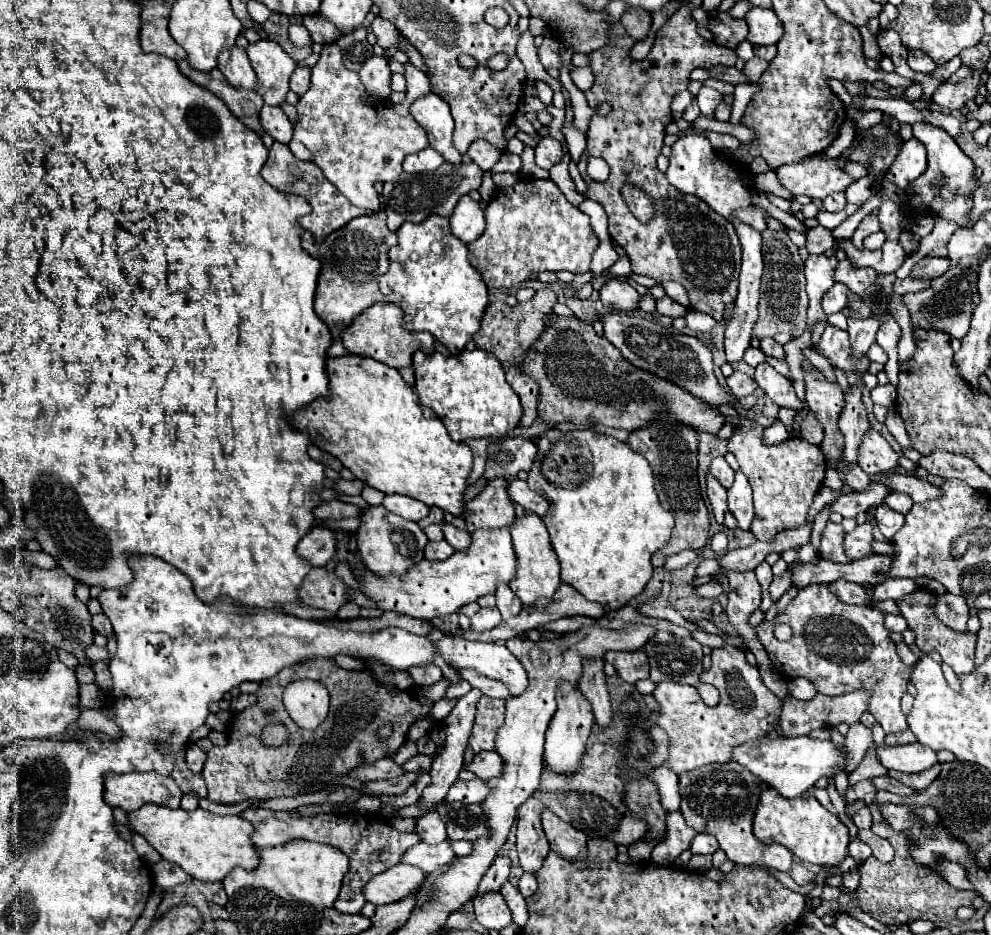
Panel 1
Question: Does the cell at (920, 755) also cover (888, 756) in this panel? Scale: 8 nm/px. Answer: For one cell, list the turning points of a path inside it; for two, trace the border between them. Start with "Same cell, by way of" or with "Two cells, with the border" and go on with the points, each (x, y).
Same cell, by way of (904, 757)

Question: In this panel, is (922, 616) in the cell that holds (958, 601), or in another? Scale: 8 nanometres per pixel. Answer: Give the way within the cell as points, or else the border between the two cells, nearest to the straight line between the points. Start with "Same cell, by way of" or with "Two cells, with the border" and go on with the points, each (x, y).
Two cells, with the border (935, 596), (933, 611), (936, 618), (956, 632), (965, 633), (967, 631)

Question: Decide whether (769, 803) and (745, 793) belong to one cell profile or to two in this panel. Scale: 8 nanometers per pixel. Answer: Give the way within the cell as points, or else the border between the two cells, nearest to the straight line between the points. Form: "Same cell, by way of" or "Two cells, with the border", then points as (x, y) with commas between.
Two cells, with the border (767, 787), (760, 794), (753, 819), (754, 836), (760, 842), (763, 842)

